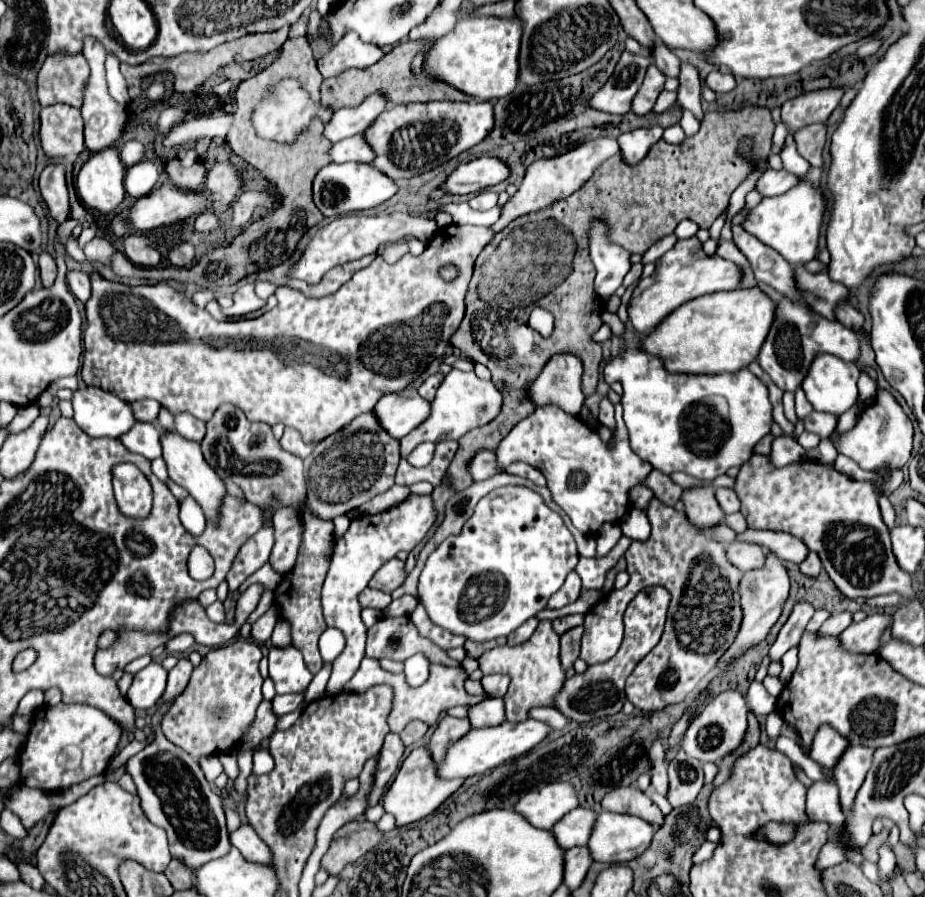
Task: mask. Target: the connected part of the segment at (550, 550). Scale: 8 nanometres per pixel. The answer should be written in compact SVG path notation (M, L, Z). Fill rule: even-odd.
M505 485L505 487L499 487L499 489L493 489L491 493L487 493L475 507L475 513L469 517L469 521L463 525L463 529L457 533L457 535L449 535L425 561L425 567L421 571L421 577L419 577L419 589L417 589L417 599L421 601L421 605L425 607L429 619L447 629L449 633L455 633L455 635L463 635L471 641L489 641L489 639L497 639L497 637L507 637L511 631L515 631L519 625L523 625L527 619L535 617L541 609L547 607L547 601L553 593L557 593L561 589L561 585L565 583L565 577L575 569L579 561L579 553L577 553L577 545L575 545L575 539L571 535L571 531L565 527L563 519L559 513L551 511L545 503L543 503L543 497L529 489L529 487L521 487L521 485Z

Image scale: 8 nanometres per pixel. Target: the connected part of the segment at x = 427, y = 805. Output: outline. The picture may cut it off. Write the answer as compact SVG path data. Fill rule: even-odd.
M417 747L409 753L409 757L403 761L399 773L395 775L393 783L381 797L381 805L385 813L391 813L395 817L397 825L407 825L413 821L419 821L433 813L447 797L451 797L459 787L463 785L463 779L437 779L435 777L435 763L431 761L425 747Z

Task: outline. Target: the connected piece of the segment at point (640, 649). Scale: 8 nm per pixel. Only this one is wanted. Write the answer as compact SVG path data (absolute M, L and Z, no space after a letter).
M645 587L643 591L639 591L633 597L633 601L629 603L629 607L625 611L625 639L623 639L619 651L615 653L615 657L611 657L605 663L591 665L591 667L587 667L585 673L575 675L565 681L563 693L559 693L559 697L557 697L557 709L565 717L583 723L583 721L599 719L599 717L609 717L609 715L615 715L621 711L621 707L625 703L625 679L631 675L635 665L661 639L669 601L671 601L671 595L663 587Z

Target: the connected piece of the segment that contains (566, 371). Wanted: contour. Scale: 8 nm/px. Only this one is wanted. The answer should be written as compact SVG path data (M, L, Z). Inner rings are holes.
M569 353L555 355L547 361L545 369L529 387L529 397L537 407L555 403L563 411L579 415L585 403L585 395L581 391L581 375L583 365L577 357Z

